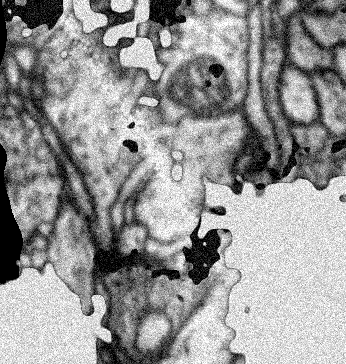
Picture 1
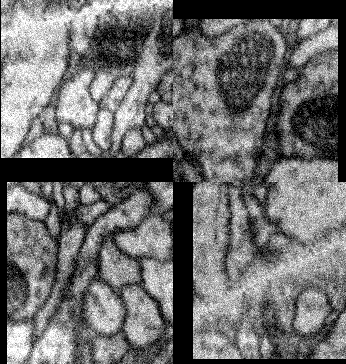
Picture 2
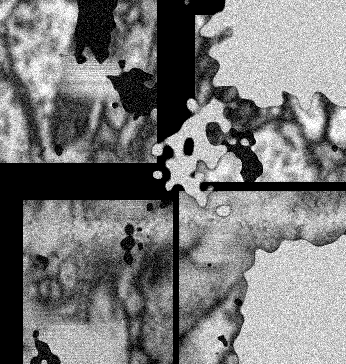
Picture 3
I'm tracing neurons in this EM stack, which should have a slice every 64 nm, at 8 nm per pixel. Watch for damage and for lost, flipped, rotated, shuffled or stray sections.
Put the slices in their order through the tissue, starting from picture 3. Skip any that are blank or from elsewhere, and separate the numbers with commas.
3, 1, 2

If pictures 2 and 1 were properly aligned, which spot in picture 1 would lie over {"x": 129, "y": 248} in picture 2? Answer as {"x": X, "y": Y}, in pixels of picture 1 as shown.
{"x": 326, "y": 40}

